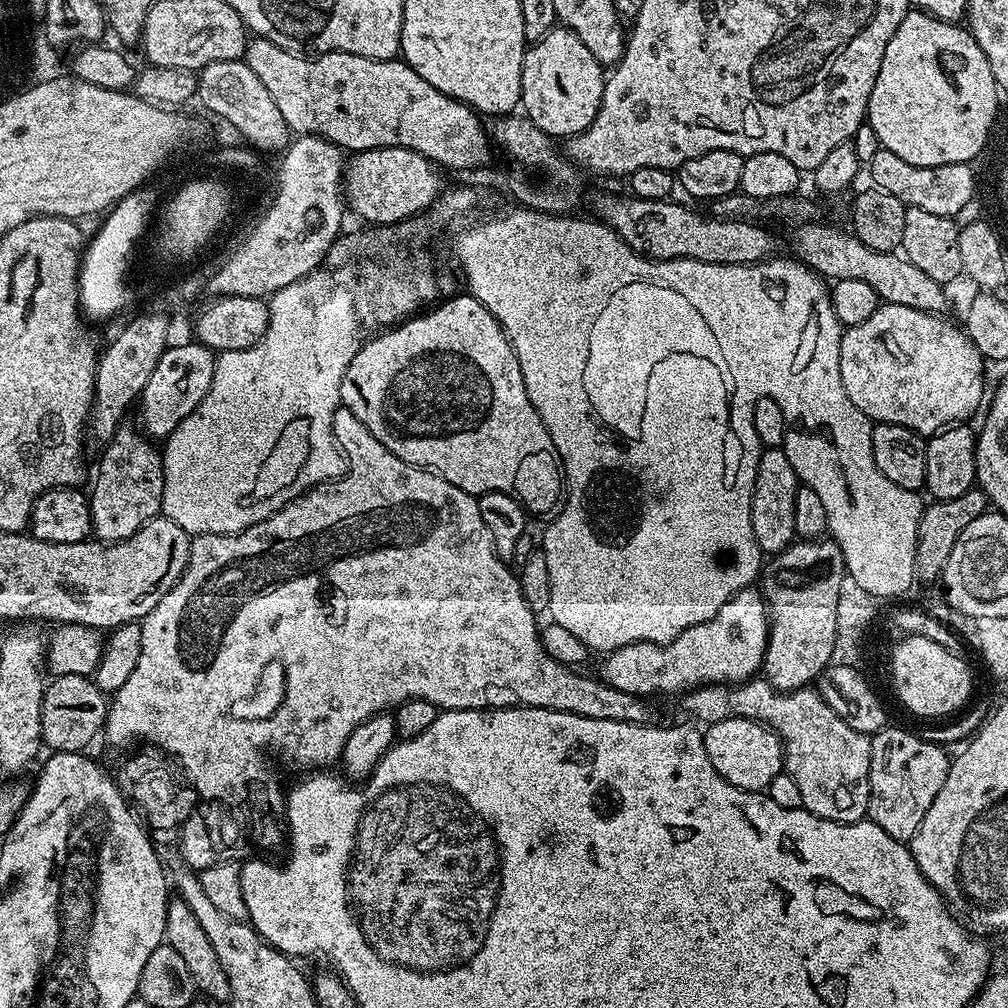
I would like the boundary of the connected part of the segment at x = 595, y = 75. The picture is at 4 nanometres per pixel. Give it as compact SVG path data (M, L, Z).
M557 26L525 51L520 104L523 115L547 136L577 136L594 122L606 87L606 68L586 50L582 38L569 28Z

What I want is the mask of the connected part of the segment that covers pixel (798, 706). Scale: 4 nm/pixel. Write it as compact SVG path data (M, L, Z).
M763 678L745 680L743 684L729 686L727 684L705 684L683 693L684 708L701 725L717 724L729 720L732 716L744 716L748 720L758 720L768 725L780 738L784 748L784 771L794 778L798 790L802 794L804 809L818 818L826 818L830 822L853 824L865 819L870 802L870 746L872 736L851 729L843 718L835 713L824 701L815 687L799 688L793 692L779 692L774 685Z

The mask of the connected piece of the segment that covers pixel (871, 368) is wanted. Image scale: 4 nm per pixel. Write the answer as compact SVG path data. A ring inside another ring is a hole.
M881 303L880 307L874 310L874 314L870 314L870 318L866 318L866 322L849 324L843 329L840 337L840 377L842 378L842 386L846 386L846 394L850 394L850 402L854 402L854 406L858 406L858 410L862 410L862 414L866 414L869 420L876 424L906 426L917 432L919 436L931 438L937 432L949 426L971 421L971 416L976 411L978 411L977 413L981 411L986 400L986 392L984 396L984 367L986 367L984 355L980 353L978 346L974 346L974 342L968 337L967 331L963 327L955 328L950 321L943 320L944 318L943 315L935 312L914 310L910 306Z

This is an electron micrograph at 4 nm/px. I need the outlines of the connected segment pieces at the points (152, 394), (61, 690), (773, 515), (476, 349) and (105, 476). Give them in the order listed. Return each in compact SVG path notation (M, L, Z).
M199 342L192 344L173 343L158 358L158 366L154 366L154 374L150 374L150 382L146 382L144 393L138 401L140 416L144 419L142 428L149 437L166 438L186 414L195 412L196 407L206 398L210 390L210 382L214 378L214 366L217 353Z
M78 674L55 677L45 687L42 698L40 739L43 747L52 752L84 752L87 744L101 735L109 703L109 697L100 691L95 679Z
M764 448L761 451L750 506L750 522L754 526L754 538L761 553L775 554L789 548L797 539L794 530L794 498L801 486L784 448Z
M471 294L463 295L456 296L445 304L437 303L431 310L417 314L412 319L405 320L403 324L381 331L384 333L374 337L373 340L365 339L360 345L358 354L350 358L350 366L346 366L346 374L342 374L341 405L350 409L358 418L358 422L362 422L362 426L366 426L370 434L374 434L374 438L378 438L378 442L382 442L382 446L390 450L390 454L398 454L398 458L419 468L426 468L429 472L437 472L442 478L446 478L446 482L458 486L458 490L468 492L471 496L479 498L484 492L509 492L531 515L533 512L536 516L551 517L561 507L562 493L566 488L562 465L556 455L556 447L538 410L534 410L526 394L522 366L518 366L518 358L514 354L508 335L504 333L504 327L496 321L494 314L490 314L490 310L486 310L486 306L482 306L482 302L478 302L478 298L474 298Z
M128 422L121 423L109 440L103 445L100 465L96 468L96 485L90 491L90 514L95 539L100 542L128 540L130 534L142 530L146 522L161 515L164 507L164 457L161 449L156 448L151 439L139 427L131 428Z

